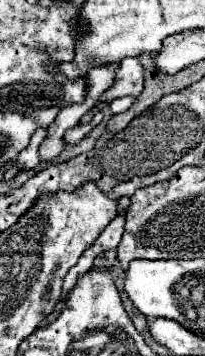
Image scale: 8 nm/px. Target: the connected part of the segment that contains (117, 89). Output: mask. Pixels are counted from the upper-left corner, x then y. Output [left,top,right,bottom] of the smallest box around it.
[95,57,143,107]

